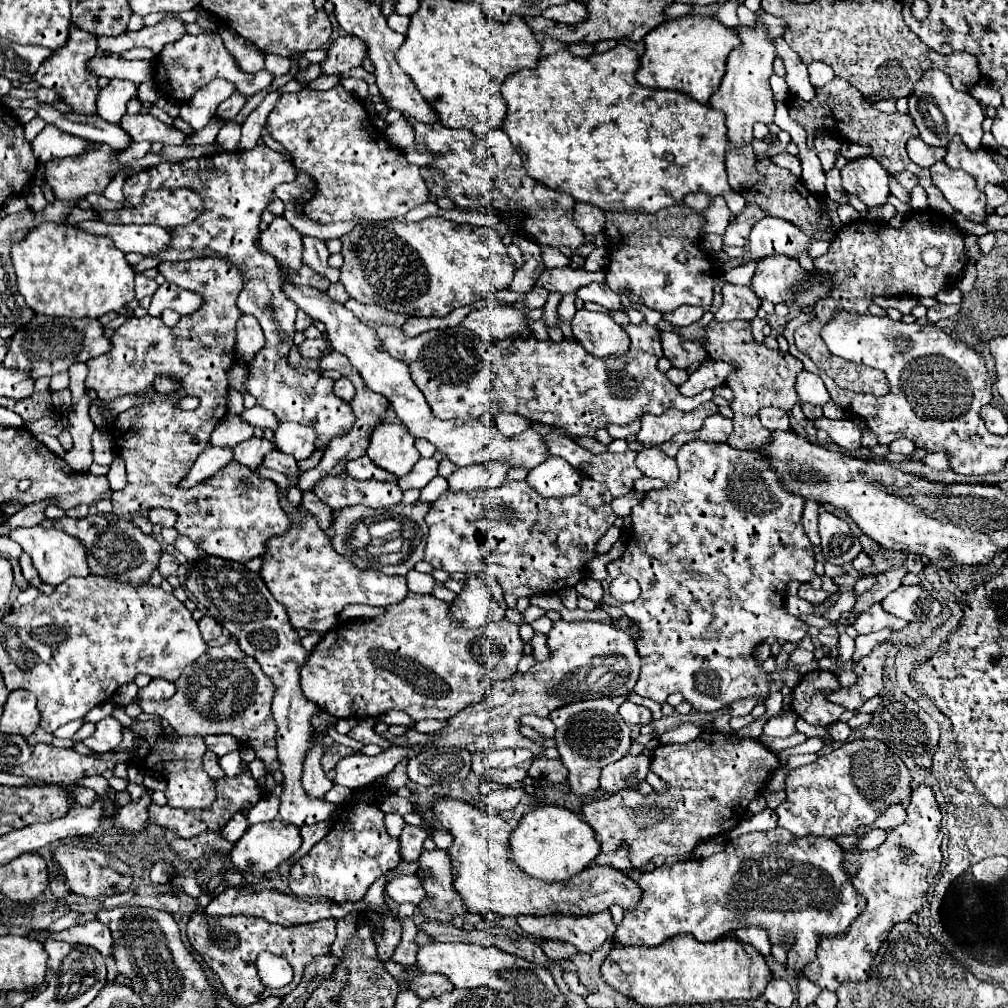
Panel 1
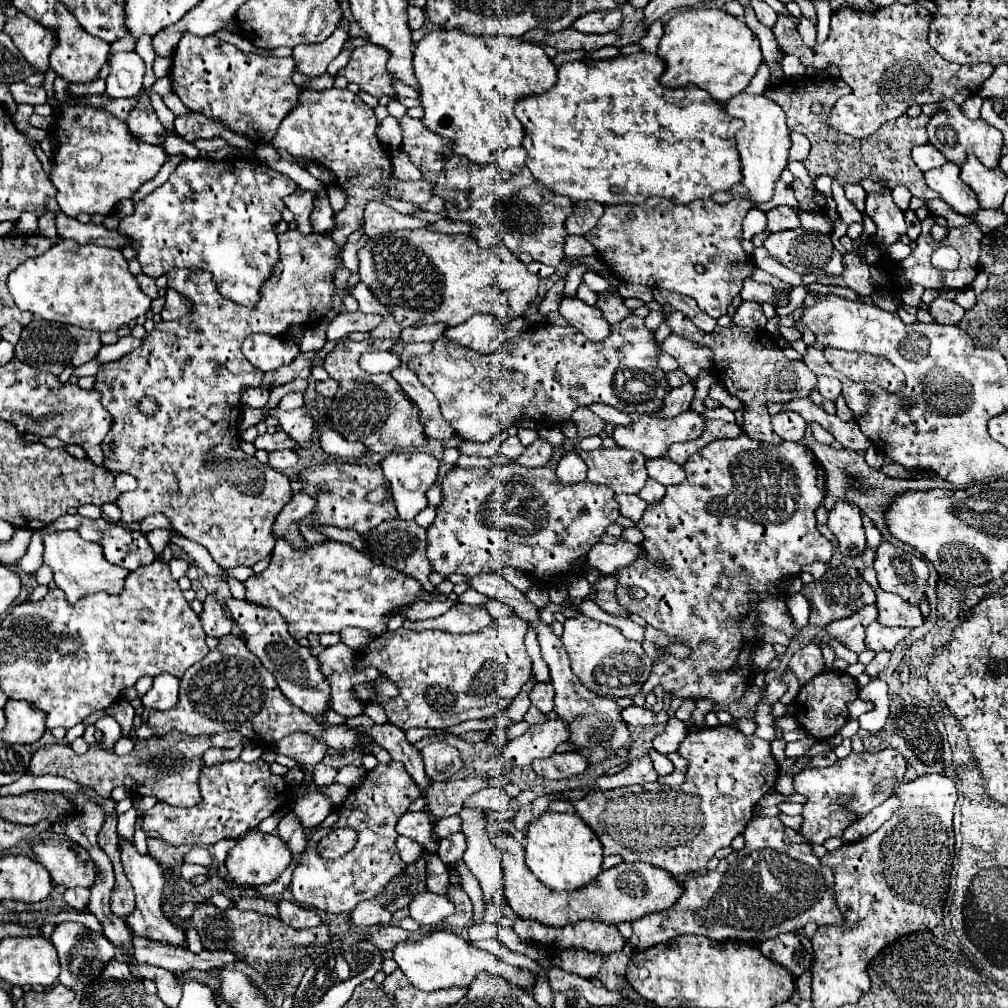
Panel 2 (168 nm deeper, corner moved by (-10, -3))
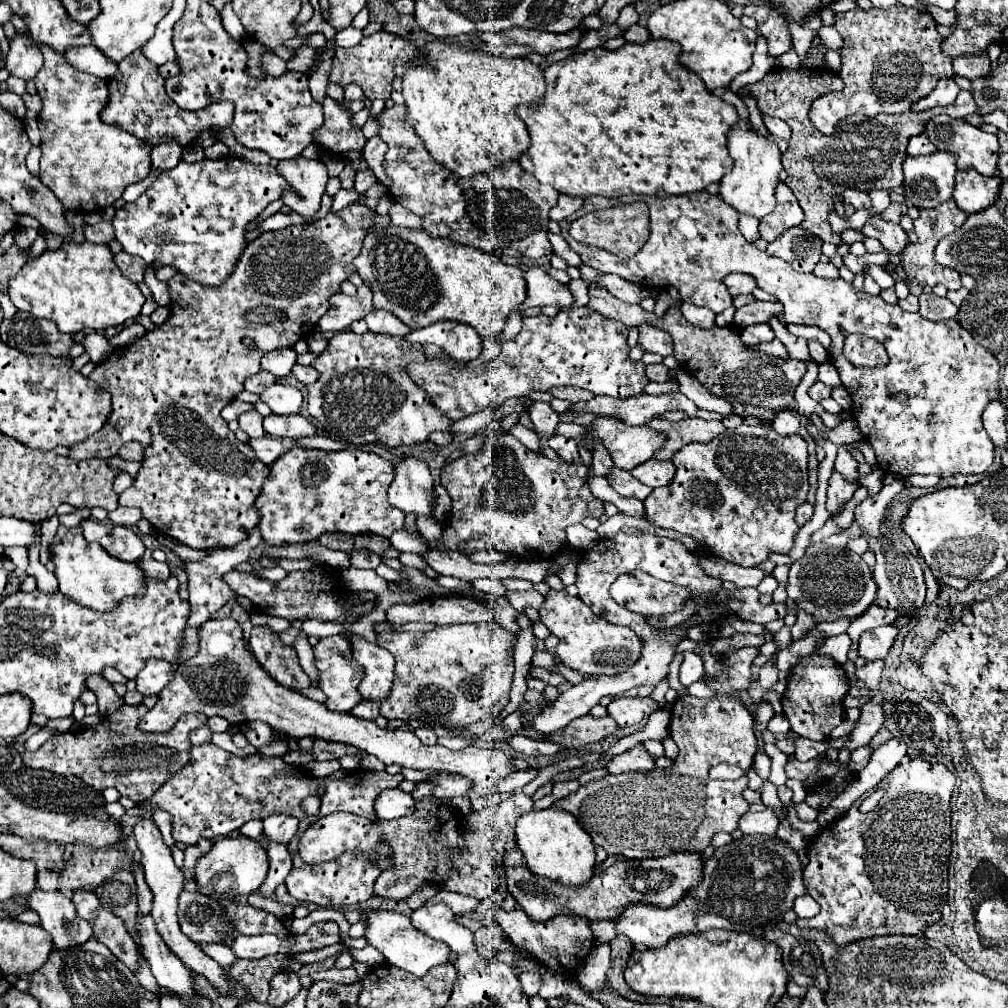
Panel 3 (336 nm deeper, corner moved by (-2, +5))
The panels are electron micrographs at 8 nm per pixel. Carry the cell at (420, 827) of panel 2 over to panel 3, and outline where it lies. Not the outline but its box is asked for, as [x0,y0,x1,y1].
[374,788,414,820]

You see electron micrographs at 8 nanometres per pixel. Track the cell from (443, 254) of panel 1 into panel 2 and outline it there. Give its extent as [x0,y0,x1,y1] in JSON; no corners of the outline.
[358,230,538,328]

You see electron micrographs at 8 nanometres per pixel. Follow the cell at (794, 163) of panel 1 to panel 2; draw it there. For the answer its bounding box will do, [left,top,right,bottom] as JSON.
[788,132,810,162]

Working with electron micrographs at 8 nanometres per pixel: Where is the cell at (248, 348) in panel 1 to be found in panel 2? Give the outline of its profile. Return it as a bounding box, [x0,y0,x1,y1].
[242,334,298,372]

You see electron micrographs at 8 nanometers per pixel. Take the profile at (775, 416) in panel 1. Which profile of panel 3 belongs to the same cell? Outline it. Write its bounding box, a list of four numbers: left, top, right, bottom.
[772,410,800,436]

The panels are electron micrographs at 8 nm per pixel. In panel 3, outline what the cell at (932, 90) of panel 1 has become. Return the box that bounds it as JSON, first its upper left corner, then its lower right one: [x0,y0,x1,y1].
[926,120,998,176]

